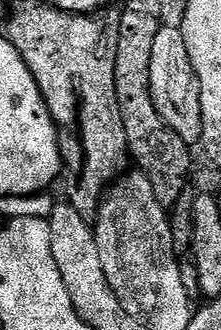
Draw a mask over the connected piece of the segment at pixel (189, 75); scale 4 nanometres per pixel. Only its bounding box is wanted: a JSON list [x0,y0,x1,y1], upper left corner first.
[149,25,203,145]

